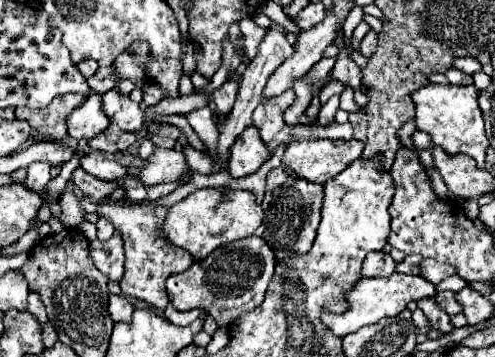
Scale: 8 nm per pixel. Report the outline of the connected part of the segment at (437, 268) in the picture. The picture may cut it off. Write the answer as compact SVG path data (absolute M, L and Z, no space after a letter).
M423 258L423 262L421 262L421 276L433 284L439 284L441 280L455 276L455 274L457 274L457 270L453 270L451 264L441 264L433 258Z

